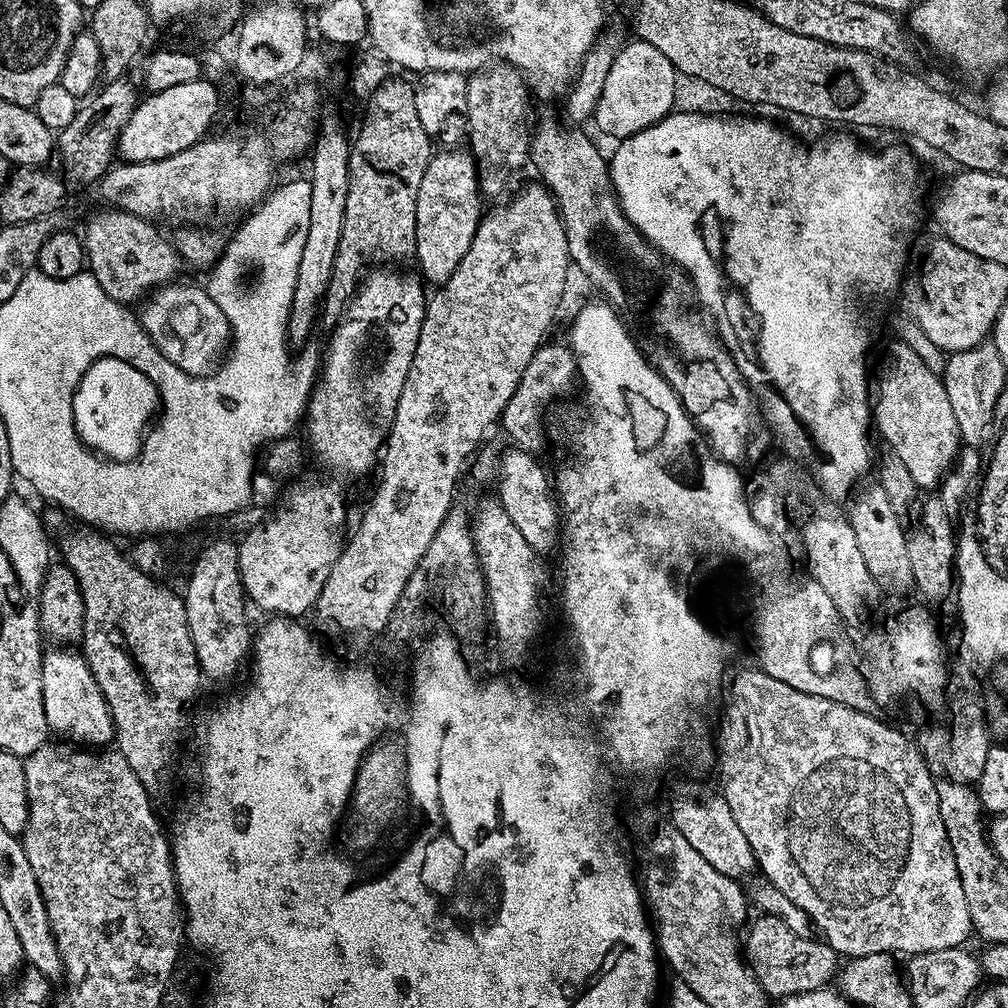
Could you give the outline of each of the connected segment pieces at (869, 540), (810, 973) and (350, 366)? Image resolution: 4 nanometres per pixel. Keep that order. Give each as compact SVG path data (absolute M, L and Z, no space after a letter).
M879 482L864 485L851 495L852 504L848 506L846 515L851 522L858 543L858 550L866 561L873 581L881 591L898 592L906 584L913 581L913 571L910 568L908 554L908 534L903 530L899 520L900 514L890 505L890 498Z
M760 914L757 917L748 936L746 932L742 952L765 994L772 998L783 998L793 996L795 992L818 990L833 983L838 972L838 954L830 945L820 938L794 934L794 930L773 916Z
M373 267L361 279L356 293L348 302L346 315L333 327L337 328L333 330L328 349L324 352L322 378L315 381L306 405L307 451L316 455L322 467L348 480L366 475L372 468L371 460L381 455L392 427L402 386L406 386L406 374L410 374L410 362L414 362L414 350L418 346L418 334L424 321L426 291L421 277L415 271L395 272L392 268L395 267Z

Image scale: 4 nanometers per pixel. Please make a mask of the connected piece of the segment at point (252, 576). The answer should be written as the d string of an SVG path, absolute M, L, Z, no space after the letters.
M300 480L284 492L276 513L269 520L253 523L243 533L240 554L240 581L244 583L244 594L261 608L264 614L275 614L280 618L300 618L303 612L311 613L316 599L322 594L326 578L334 562L338 562L340 549L346 543L344 523L348 520L348 508L344 505L344 484L340 480Z

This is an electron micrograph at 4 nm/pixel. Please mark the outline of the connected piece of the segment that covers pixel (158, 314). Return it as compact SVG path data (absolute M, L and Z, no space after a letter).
M173 282L156 289L143 301L138 319L156 349L174 366L191 376L209 375L219 365L230 344L226 314L210 298L207 287Z

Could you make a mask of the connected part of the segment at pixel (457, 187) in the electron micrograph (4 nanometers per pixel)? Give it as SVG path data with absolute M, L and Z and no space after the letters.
M456 148L450 149L449 152L437 151L435 155L433 155L432 161L426 166L426 174L422 174L422 186L418 190L418 206L416 207L416 250L414 260L420 263L420 268L418 267L419 275L423 277L429 285L432 283L432 286L439 286L447 282L450 278L450 274L454 274L454 270L458 270L458 262L462 262L462 258L466 258L466 250L470 250L470 242L474 242L474 234L480 225L480 217L482 215L480 200L482 201L482 193L478 179L478 165L471 151L464 150L464 152L459 152Z

